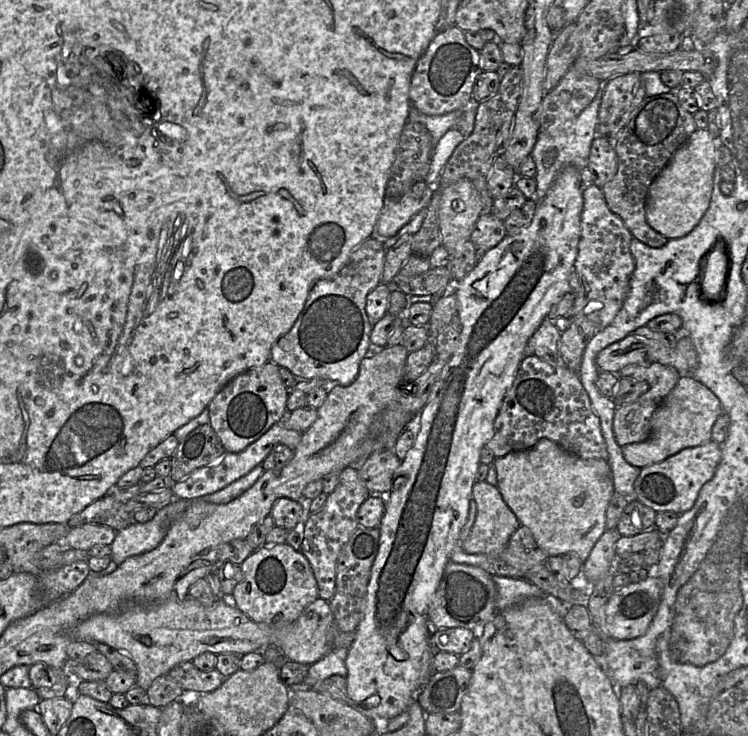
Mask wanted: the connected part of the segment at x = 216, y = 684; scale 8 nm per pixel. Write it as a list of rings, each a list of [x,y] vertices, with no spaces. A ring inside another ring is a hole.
[[[186,661],[172,668],[168,675],[177,681],[183,691],[194,691],[206,694],[218,689],[226,677],[218,670],[208,672],[199,670],[192,661]]]

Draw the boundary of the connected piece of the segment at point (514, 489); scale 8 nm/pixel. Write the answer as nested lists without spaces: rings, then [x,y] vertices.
[[[542,438],[529,449],[514,451],[506,454],[505,456],[495,458],[494,465],[497,471],[497,487],[504,501],[516,515],[520,524],[527,527],[531,531],[539,547],[548,556],[563,556],[565,554],[575,554],[584,564],[584,562],[590,555],[594,545],[606,530],[606,512],[610,500],[614,494],[613,475],[608,461],[604,459],[583,459],[569,451],[564,450],[557,443],[547,438]]]

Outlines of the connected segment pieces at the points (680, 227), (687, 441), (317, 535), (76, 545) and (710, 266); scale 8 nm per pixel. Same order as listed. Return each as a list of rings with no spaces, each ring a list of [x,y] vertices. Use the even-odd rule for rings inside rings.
[[[697,128],[676,150],[649,187],[646,199],[646,220],[655,231],[667,239],[681,238],[690,233],[707,211],[717,166],[718,145],[718,139],[707,128]]]
[[[682,375],[653,413],[650,437],[621,447],[623,456],[629,464],[644,468],[662,462],[683,449],[705,445],[712,441],[713,425],[724,413],[720,400],[709,388],[693,375]]]
[[[351,465],[339,473],[338,484],[327,497],[324,506],[303,520],[300,528],[303,539],[300,551],[309,561],[318,584],[319,597],[330,601],[336,588],[336,563],[342,547],[358,528],[357,513],[361,504],[371,495],[361,480],[358,465]]]
[[[84,524],[69,528],[63,540],[64,548],[88,550],[95,545],[110,545],[116,535],[114,529],[100,524]]]
[[[722,240],[711,247],[705,265],[700,270],[700,290],[708,301],[717,301],[725,287],[729,257]]]

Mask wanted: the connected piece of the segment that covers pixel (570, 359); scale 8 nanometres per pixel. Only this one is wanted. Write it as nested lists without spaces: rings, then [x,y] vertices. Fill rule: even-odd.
[[[585,316],[555,320],[561,331],[559,351],[568,369],[578,373],[588,342],[599,331]]]

